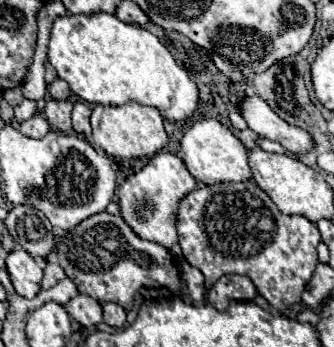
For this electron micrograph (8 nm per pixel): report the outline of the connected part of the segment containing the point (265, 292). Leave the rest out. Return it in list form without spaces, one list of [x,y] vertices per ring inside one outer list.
[[[252,181],[198,185],[198,189],[180,199],[176,229],[184,259],[202,271],[206,291],[222,275],[246,275],[278,313],[300,301],[300,293],[318,263],[318,227],[302,215],[280,213]]]

